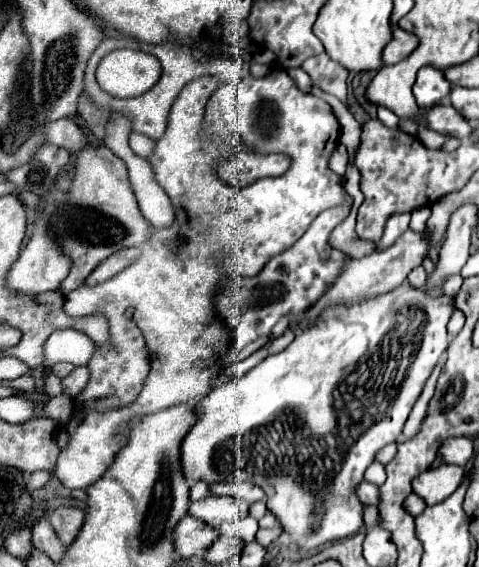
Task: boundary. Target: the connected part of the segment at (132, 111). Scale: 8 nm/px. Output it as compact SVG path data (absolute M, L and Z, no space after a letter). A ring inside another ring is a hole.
M116 37L116 39L106 39L106 41L102 41L102 43L98 45L98 49L92 53L90 63L88 63L88 67L86 67L86 79L84 79L86 85L84 85L84 89L86 89L86 93L94 99L94 103L96 103L98 107L108 107L110 111L122 111L122 113L126 113L126 115L132 119L132 131L140 131L140 133L148 135L150 139L158 141L158 139L164 135L164 131L166 131L170 107L172 107L172 103L176 101L176 93L180 93L180 89L182 89L186 83L190 83L190 81L194 81L196 77L202 77L202 75L216 75L220 83L226 83L226 81L230 81L230 79L234 79L234 77L242 77L242 61L236 61L236 59L222 59L222 57L210 57L210 59L204 61L204 63L196 63L196 61L192 59L190 47L186 47L186 45L176 45L176 43L162 43L162 45L148 45L148 43L146 43L146 45L144 45L144 43L134 41L134 39L128 39L128 37ZM130 45L138 45L140 51L146 51L146 53L158 57L158 61L162 63L162 77L160 77L160 81L158 81L150 91L146 91L146 93L138 95L138 97L118 99L118 97L112 97L112 95L108 95L106 91L100 89L100 85L96 83L94 71L96 71L96 67L98 67L98 61L100 61L104 55L108 55L108 53L114 51L114 49L130 47Z

